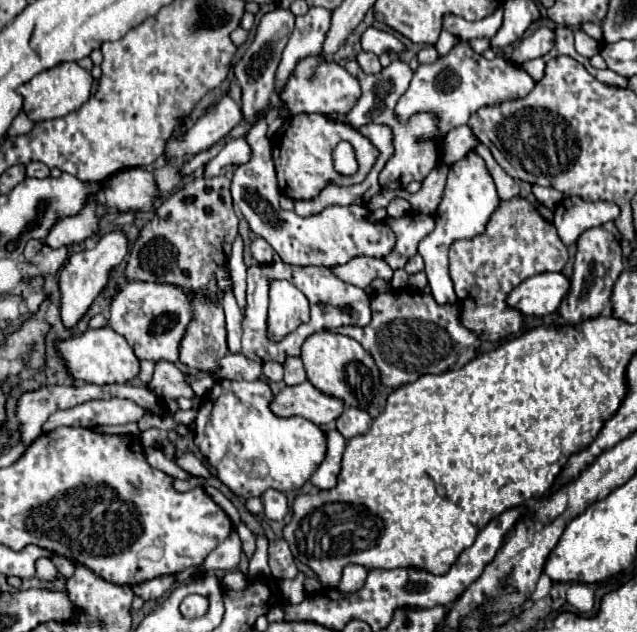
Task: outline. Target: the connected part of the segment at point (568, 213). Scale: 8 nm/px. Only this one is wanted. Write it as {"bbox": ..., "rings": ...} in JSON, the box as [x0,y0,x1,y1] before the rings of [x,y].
{"bbox":[554,197,620,245],"rings":[[[566,197],[554,211],[554,227],[564,245],[576,243],[582,231],[590,227],[598,227],[606,221],[616,221],[620,209],[614,203],[598,201],[588,203],[578,197]]]}

